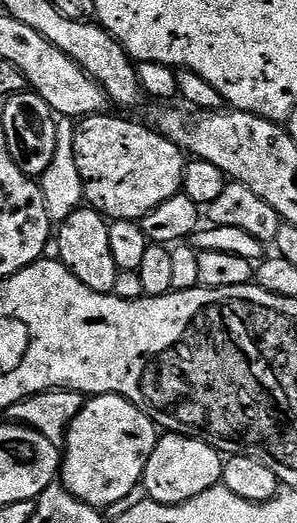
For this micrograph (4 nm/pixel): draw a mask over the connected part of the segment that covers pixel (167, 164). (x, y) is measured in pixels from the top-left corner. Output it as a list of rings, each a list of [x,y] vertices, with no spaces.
[[[100,112],[82,119],[75,127],[76,164],[83,181],[83,197],[90,209],[98,210],[108,220],[142,220],[150,210],[157,208],[157,204],[165,204],[165,200],[183,189],[184,151],[172,144],[164,134],[147,126],[138,126],[123,118],[110,118],[107,112]]]

